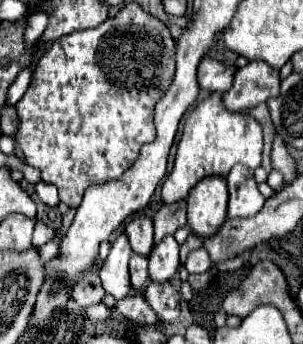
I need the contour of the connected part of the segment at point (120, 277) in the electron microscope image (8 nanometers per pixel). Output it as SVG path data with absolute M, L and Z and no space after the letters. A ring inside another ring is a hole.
M119 235L111 245L111 253L107 261L99 269L99 277L101 277L105 293L113 295L117 301L131 293L129 273L127 273L129 257L131 257L131 247L127 245L127 239Z

